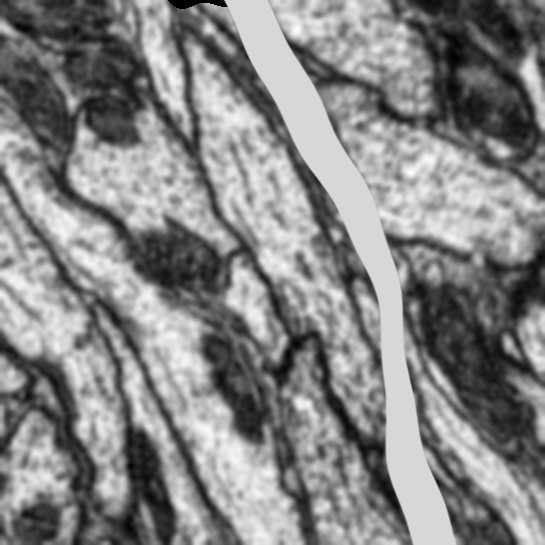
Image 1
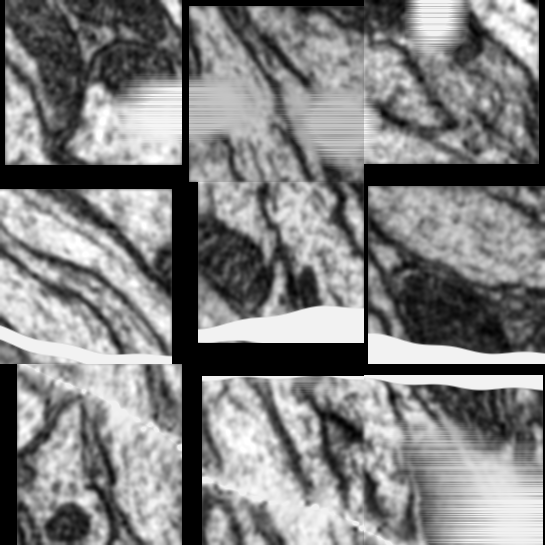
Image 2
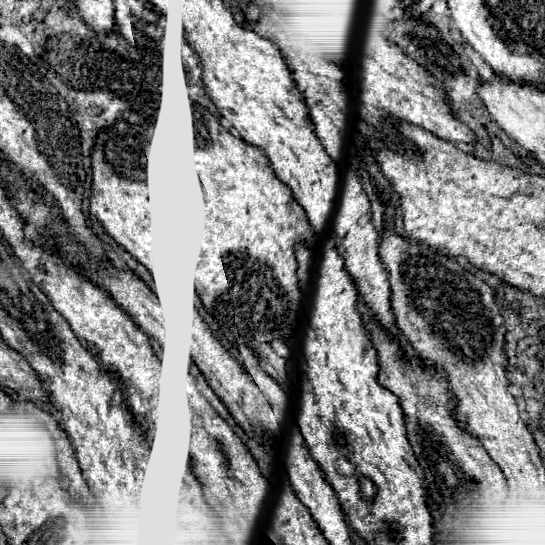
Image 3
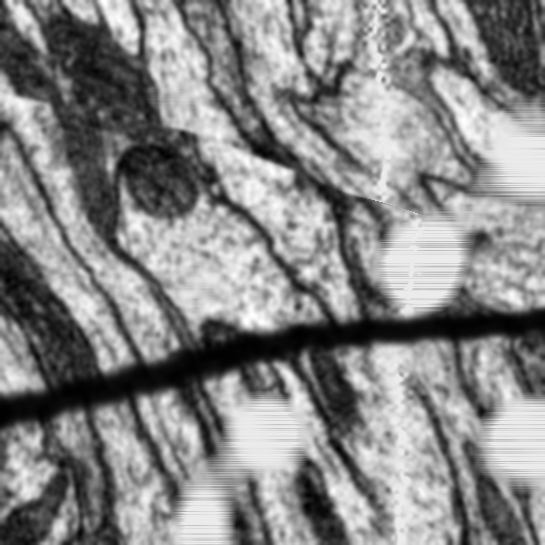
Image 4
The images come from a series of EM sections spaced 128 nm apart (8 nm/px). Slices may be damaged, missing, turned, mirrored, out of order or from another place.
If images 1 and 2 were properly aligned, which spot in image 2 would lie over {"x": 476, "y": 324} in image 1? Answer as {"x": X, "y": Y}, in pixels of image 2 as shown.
{"x": 491, "y": 323}

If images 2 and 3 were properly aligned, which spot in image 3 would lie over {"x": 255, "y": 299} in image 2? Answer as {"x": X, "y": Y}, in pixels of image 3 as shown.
{"x": 271, "y": 315}

